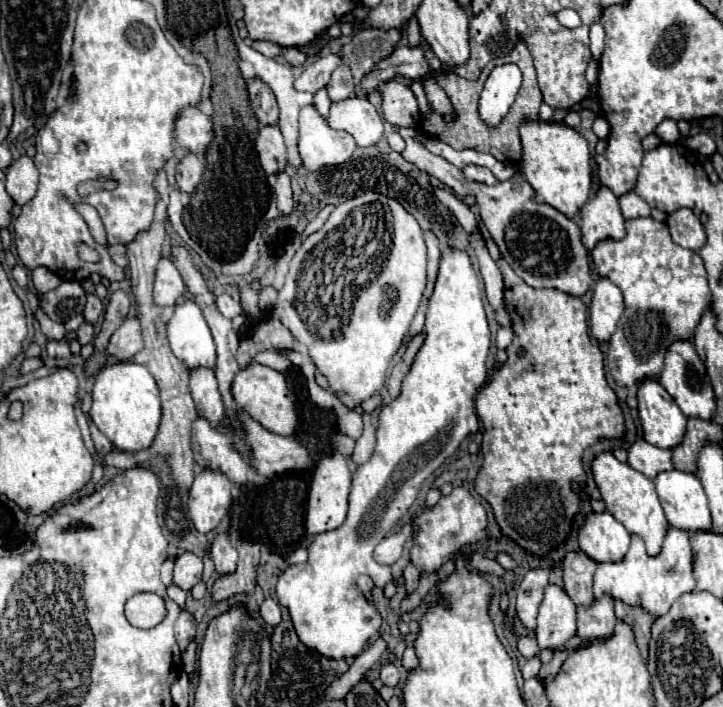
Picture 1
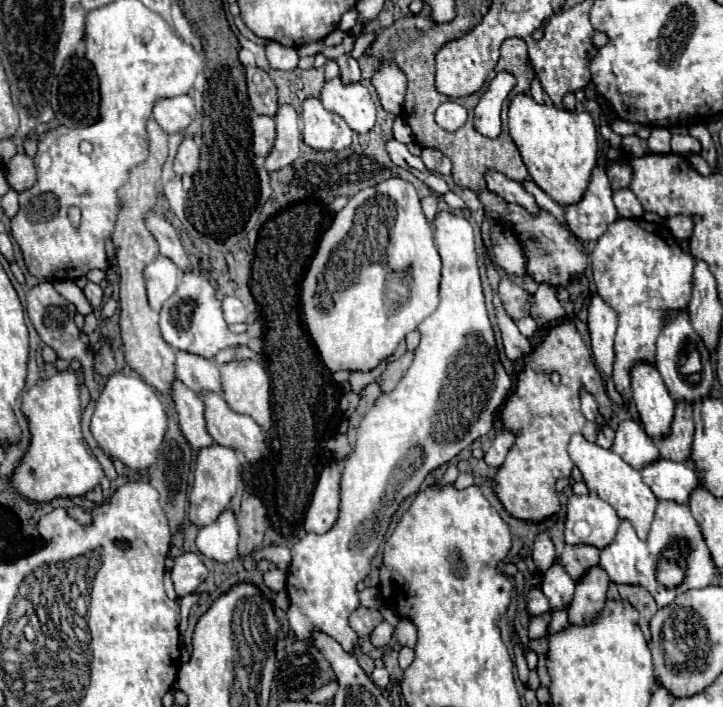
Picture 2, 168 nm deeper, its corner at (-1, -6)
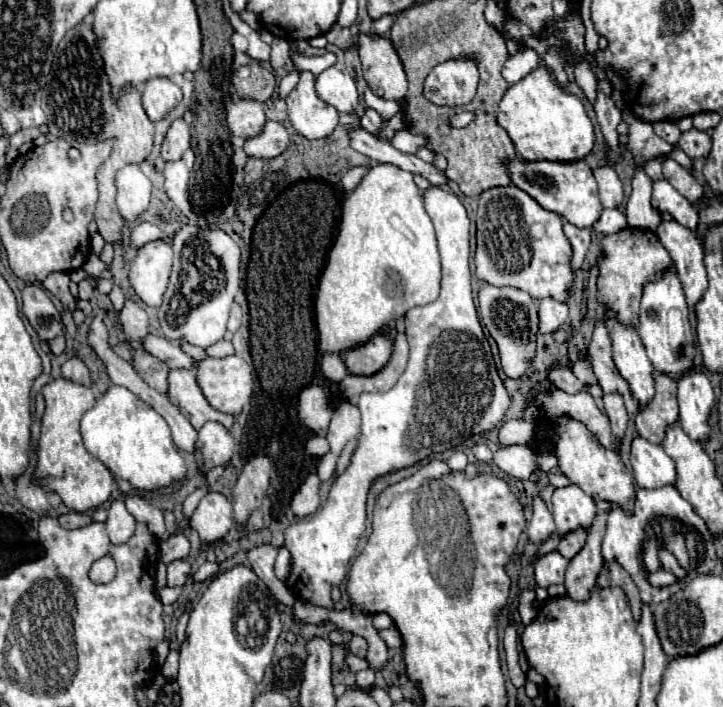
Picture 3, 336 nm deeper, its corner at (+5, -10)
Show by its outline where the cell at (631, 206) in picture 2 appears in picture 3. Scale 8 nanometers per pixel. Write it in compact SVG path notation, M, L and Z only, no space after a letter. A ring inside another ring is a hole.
M606 164L594 170L594 178L598 182L598 192L600 192L600 202L604 208L618 208L624 200L622 192L622 180L618 178L616 170Z

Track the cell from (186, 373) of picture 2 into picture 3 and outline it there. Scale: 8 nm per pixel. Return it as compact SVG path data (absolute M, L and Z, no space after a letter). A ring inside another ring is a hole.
M146 334L142 338L142 348L148 350L148 354L166 362L168 368L194 368L194 360L188 354L184 354L180 346L166 340L164 336Z

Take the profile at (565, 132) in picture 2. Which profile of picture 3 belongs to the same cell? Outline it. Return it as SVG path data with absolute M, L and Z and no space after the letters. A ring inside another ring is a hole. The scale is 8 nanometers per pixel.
M544 66L512 84L498 108L498 124L508 132L524 160L580 160L594 146L594 126L582 100L566 92Z

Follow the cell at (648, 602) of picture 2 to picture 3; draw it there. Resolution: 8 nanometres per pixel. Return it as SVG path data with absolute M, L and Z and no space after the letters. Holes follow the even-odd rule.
M604 562L602 572L598 574L598 586L602 588L610 588L610 586L620 586L628 600L630 600L630 608L632 608L632 616L634 620L640 618L640 608L642 608L642 600L638 594L638 588L634 584L634 580L630 578L630 574L616 562Z

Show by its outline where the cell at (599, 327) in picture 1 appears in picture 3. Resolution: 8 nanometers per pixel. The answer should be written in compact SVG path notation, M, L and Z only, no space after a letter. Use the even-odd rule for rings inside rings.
M598 322L594 328L594 336L588 344L588 354L590 354L590 362L592 362L592 370L598 378L600 388L604 390L604 394L620 394L624 398L626 410L628 414L638 414L640 406L634 400L628 382L620 376L618 368L614 366L612 360L612 344L608 338L608 330L604 326L604 322Z

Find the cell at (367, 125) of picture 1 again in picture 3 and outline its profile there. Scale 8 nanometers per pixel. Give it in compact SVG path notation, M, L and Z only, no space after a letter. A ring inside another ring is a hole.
M338 60L334 66L326 68L316 76L316 92L324 102L332 104L338 112L348 114L352 110L358 110L360 106L356 84L342 60Z

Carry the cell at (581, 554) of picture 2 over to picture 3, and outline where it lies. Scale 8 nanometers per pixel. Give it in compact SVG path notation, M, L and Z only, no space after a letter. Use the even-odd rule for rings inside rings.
M576 528L574 532L568 532L566 536L562 536L562 540L558 544L558 552L564 558L570 560L570 558L574 558L580 552L584 542L586 542L586 530L584 528Z

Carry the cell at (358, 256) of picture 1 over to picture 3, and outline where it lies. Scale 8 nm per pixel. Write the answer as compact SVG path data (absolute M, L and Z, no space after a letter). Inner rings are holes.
M376 164L346 196L342 206L340 234L328 254L326 268L316 292L316 326L322 352L342 352L364 344L378 334L392 318L404 316L410 308L434 302L440 292L440 256L430 216L424 210L422 192L414 184L414 174L394 166Z

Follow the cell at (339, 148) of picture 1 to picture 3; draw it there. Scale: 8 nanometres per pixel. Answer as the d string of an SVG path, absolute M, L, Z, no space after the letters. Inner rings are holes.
M300 72L300 82L286 96L286 112L294 130L310 140L326 138L338 124L338 110L318 98L314 80L312 72Z

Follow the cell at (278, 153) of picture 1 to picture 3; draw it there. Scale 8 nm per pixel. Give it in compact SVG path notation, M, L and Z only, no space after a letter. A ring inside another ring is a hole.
M228 96L226 98L226 122L228 122L230 132L244 140L260 134L266 122L262 102L240 98L240 96Z

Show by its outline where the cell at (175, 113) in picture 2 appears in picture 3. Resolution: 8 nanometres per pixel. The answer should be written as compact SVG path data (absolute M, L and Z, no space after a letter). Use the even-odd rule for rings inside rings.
M170 78L146 80L142 88L142 106L152 122L162 120L168 114L168 110L182 100L180 86Z

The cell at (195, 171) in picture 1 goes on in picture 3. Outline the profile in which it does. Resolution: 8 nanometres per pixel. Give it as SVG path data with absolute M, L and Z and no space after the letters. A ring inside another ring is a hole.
M176 118L162 142L162 158L166 162L170 160L180 160L182 154L190 148L190 126L184 122L184 118Z

